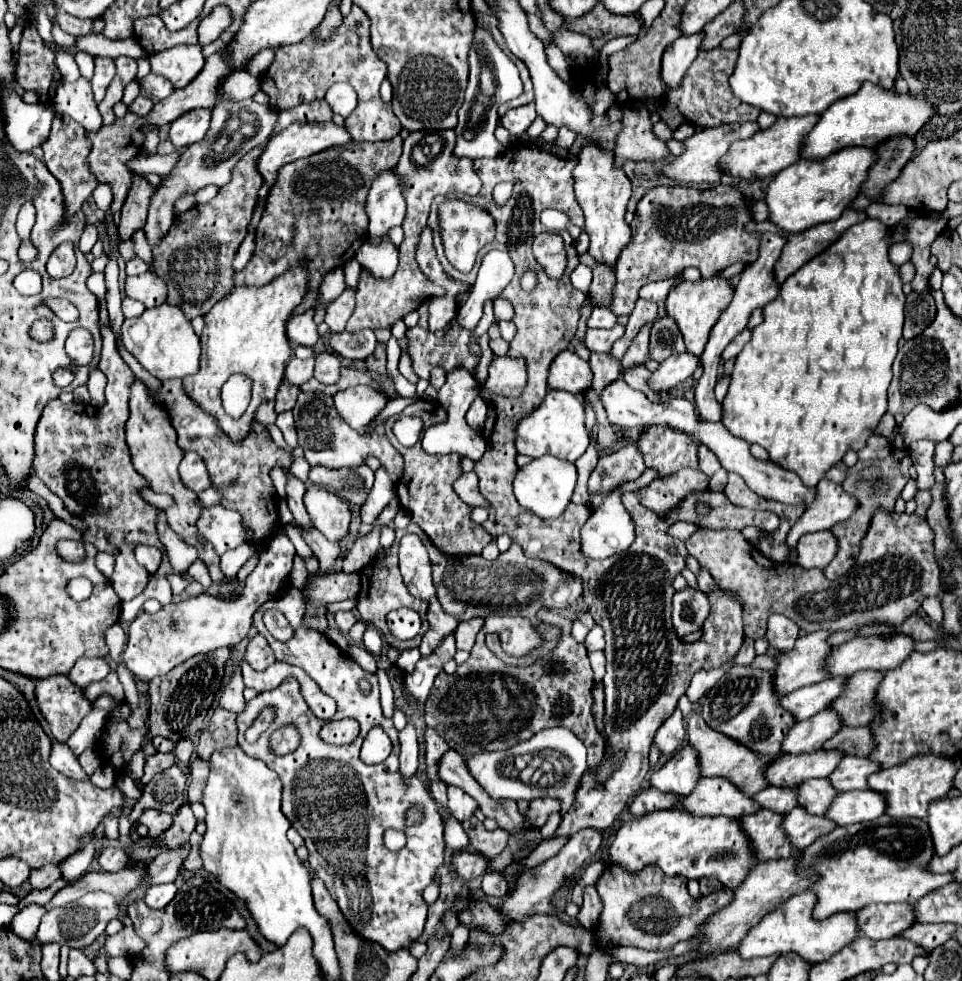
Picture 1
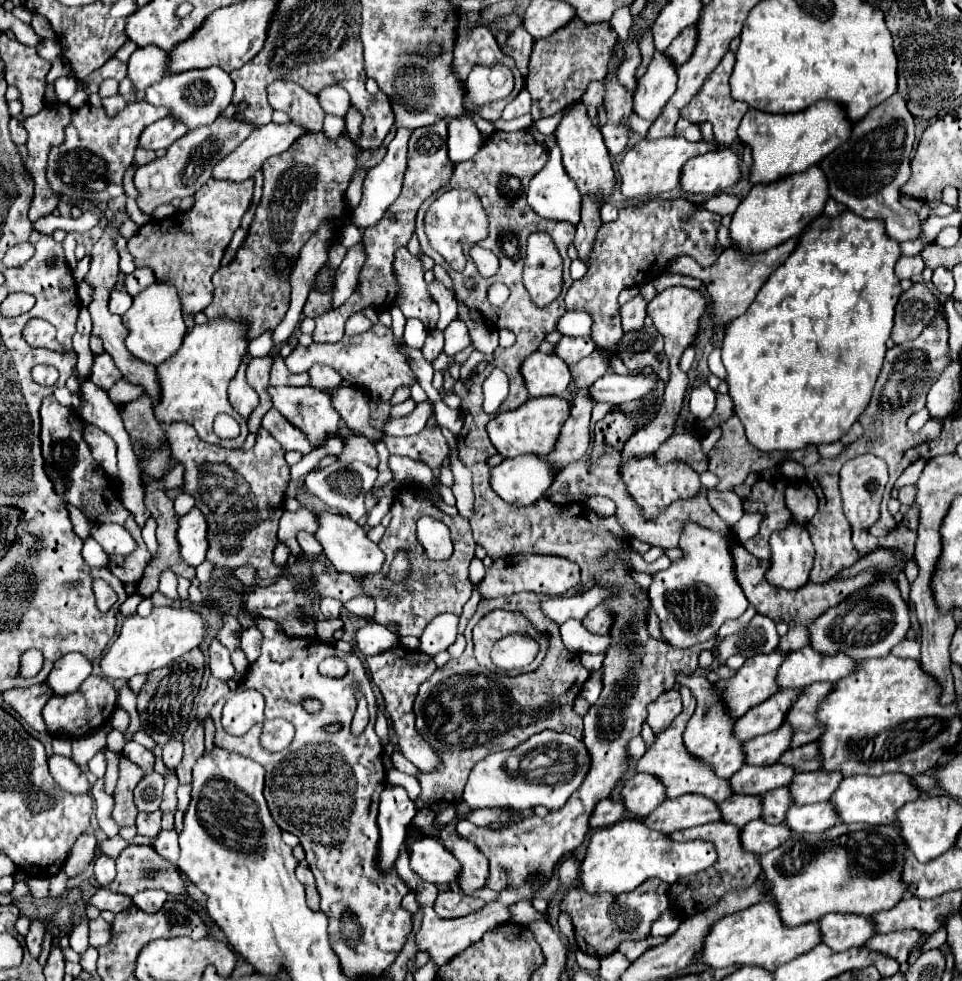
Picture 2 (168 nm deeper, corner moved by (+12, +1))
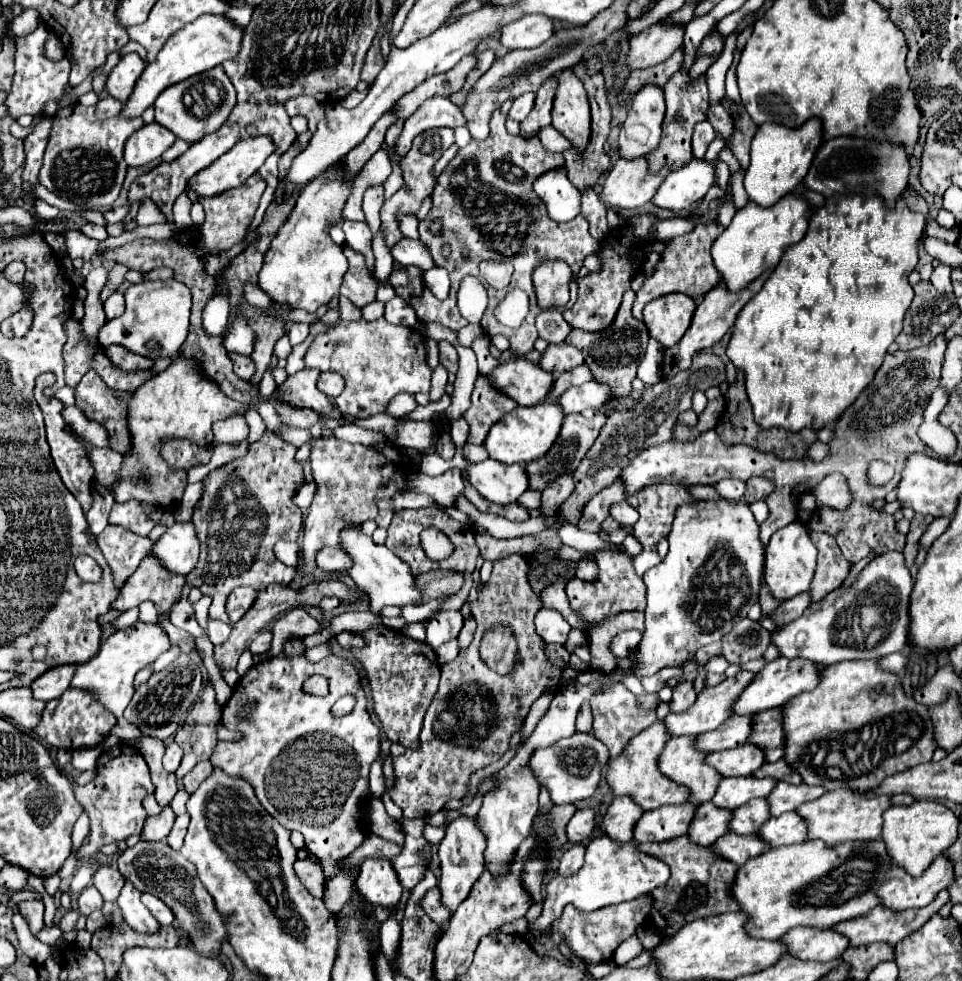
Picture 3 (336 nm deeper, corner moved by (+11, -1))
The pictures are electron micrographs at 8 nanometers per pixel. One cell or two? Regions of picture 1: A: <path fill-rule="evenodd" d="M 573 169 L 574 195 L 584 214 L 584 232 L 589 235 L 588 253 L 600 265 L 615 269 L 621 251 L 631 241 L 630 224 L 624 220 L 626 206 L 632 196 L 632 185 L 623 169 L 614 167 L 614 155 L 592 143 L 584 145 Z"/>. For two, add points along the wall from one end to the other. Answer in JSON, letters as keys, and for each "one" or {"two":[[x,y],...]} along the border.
{"A":"one"}

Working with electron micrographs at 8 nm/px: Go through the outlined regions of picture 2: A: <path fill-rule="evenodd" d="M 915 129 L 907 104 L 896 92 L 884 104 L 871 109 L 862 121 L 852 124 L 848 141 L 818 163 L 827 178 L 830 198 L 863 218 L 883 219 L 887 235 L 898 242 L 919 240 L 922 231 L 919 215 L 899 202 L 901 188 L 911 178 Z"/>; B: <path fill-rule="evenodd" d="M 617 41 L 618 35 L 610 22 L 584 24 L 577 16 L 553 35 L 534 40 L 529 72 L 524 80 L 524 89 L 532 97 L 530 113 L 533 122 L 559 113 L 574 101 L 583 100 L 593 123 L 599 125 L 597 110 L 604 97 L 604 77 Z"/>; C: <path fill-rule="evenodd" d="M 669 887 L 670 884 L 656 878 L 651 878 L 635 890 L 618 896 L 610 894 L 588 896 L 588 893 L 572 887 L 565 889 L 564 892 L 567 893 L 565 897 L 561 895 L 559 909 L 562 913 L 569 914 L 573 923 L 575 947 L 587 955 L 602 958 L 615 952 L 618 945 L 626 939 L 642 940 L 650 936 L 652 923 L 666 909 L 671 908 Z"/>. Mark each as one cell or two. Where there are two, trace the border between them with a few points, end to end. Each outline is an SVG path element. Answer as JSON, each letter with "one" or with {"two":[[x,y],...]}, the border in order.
{"A":"one","B":{"two":[[603,82],[592,81],[580,96],[581,99]]},"C":"one"}

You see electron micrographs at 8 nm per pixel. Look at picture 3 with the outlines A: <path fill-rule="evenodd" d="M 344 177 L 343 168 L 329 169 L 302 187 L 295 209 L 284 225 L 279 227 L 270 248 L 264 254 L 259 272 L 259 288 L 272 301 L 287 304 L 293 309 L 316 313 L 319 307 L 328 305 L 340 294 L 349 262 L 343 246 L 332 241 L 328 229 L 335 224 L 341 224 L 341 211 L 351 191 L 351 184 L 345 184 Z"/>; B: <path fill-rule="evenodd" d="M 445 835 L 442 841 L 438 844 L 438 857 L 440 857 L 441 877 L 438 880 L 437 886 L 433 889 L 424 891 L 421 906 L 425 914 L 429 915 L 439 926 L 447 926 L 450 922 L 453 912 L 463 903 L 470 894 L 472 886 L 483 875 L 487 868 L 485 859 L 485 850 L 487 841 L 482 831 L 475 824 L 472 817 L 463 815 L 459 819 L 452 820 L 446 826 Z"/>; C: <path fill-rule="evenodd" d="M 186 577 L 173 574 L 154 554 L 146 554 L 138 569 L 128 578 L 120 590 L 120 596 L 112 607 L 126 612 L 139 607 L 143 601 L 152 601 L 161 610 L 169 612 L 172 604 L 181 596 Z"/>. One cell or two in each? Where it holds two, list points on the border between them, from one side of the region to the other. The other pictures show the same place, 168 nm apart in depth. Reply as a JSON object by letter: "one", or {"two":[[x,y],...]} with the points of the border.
{"A":"one","B":{"two":[[437,885],[440,891],[440,901],[452,912]]},"C":"one"}

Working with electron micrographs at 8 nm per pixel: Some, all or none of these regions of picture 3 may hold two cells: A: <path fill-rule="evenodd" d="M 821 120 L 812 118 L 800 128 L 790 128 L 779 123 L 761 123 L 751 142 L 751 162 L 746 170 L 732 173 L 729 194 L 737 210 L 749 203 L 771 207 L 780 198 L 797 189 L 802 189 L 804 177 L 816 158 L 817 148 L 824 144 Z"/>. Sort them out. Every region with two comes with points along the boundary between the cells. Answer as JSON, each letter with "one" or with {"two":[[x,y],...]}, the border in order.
{"A":{"two":[[745,170],[742,183],[749,200]]}}

